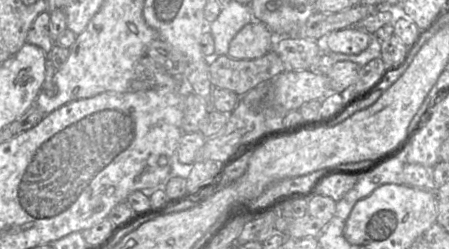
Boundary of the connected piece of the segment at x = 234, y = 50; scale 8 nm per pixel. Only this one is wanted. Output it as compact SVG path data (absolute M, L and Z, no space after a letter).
M252 21L234 36L227 55L238 60L260 58L271 50L275 37L265 24Z

